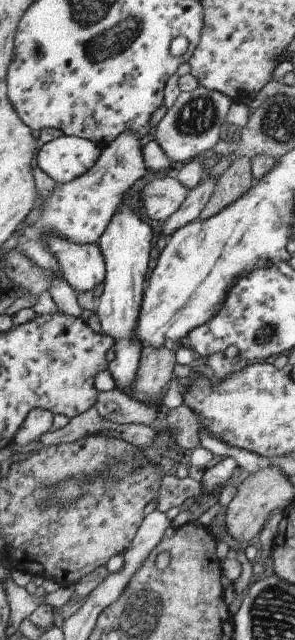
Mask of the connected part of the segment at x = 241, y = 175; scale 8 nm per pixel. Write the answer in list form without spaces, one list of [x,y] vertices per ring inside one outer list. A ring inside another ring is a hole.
[[[238,158],[233,161],[216,182],[213,194],[201,211],[199,219],[207,220],[219,214],[251,189],[254,182],[250,160]]]

